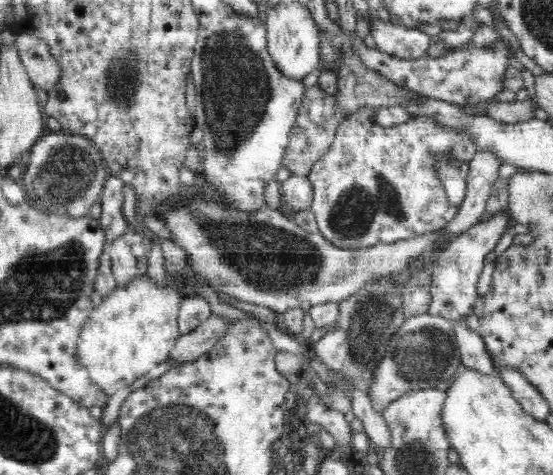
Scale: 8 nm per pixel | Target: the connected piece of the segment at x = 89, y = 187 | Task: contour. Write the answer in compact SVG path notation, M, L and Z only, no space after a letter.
M47 131L31 146L28 170L22 176L26 199L38 210L79 217L87 215L96 202L101 202L101 194L110 173L100 149L88 137Z

